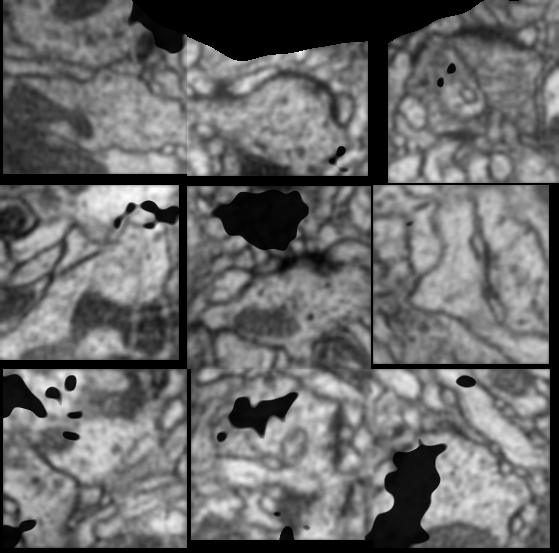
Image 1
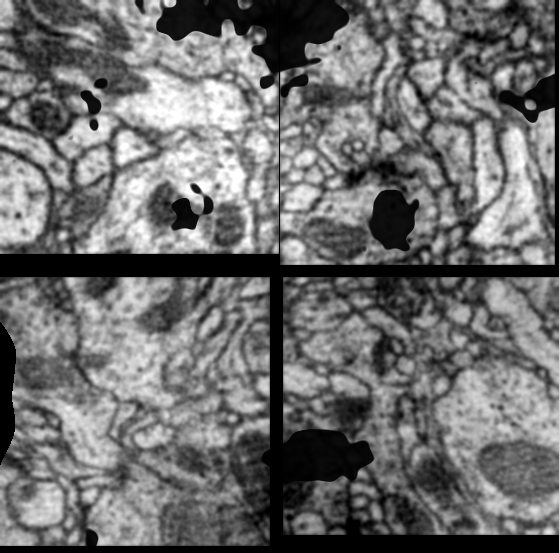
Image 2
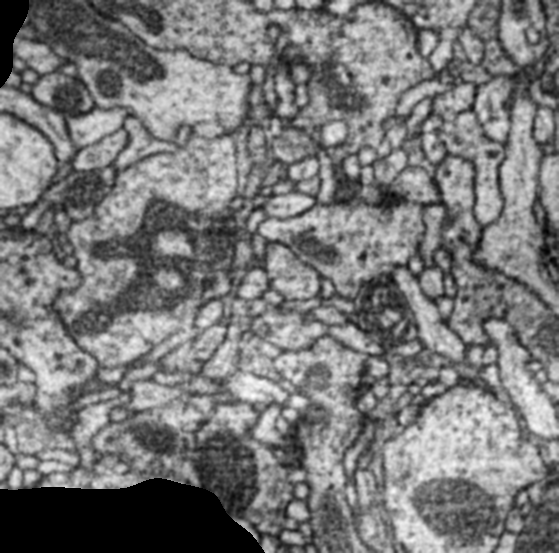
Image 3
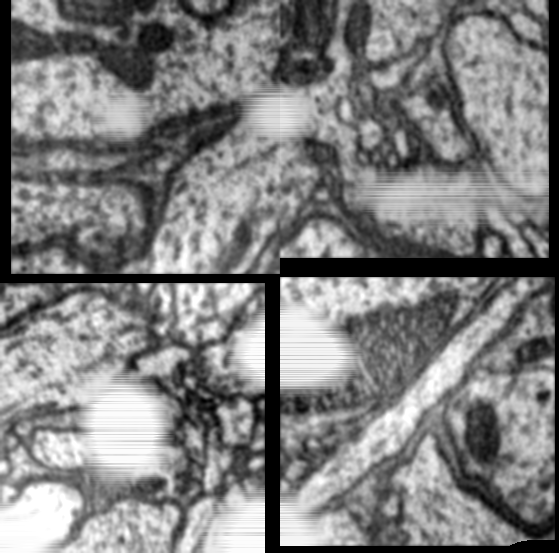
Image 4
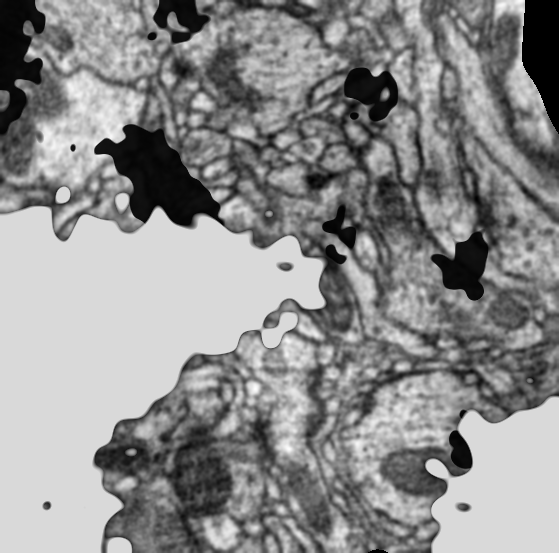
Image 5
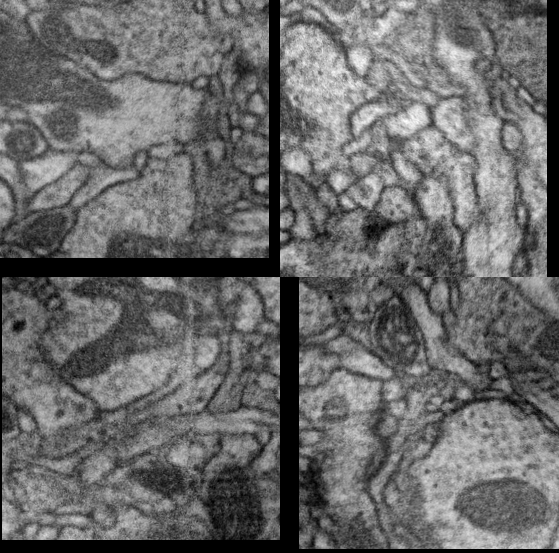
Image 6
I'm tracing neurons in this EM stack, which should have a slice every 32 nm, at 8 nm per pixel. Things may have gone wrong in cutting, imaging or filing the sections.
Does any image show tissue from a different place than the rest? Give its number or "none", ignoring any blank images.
4

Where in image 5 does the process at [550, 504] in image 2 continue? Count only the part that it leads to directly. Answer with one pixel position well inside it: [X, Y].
[426, 409]

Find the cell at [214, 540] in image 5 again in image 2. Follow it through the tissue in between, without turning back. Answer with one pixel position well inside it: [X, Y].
[311, 530]

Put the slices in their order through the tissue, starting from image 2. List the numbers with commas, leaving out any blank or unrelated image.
2, 1, 3, 6, 5

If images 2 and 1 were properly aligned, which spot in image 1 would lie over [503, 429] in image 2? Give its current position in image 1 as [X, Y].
[443, 513]

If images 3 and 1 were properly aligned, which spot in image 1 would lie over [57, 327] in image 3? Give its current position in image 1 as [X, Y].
[24, 451]

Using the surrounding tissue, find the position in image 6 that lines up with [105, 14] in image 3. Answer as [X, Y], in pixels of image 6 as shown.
[54, 57]

